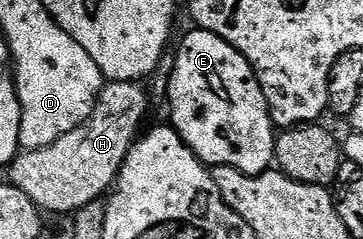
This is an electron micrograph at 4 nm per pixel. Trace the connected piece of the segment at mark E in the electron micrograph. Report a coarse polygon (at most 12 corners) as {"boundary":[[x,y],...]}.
{"boundary":[[192,30],[171,126],[206,166],[270,171],[275,125],[253,67]]}

